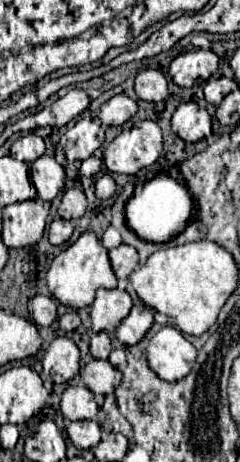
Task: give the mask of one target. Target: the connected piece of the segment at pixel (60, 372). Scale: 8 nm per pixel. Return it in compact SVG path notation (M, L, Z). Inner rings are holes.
M57 337L47 347L41 363L45 377L53 383L67 383L79 371L79 349L69 337Z

